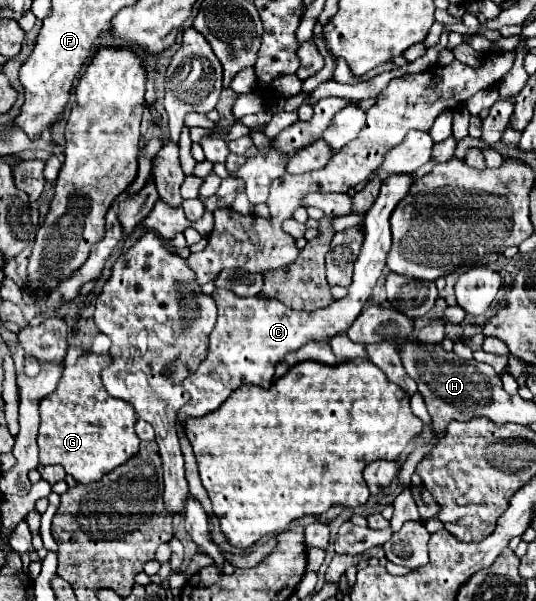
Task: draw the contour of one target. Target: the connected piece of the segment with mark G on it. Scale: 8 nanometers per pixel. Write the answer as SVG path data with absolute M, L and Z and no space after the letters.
M80 355L74 365L64 367L56 391L40 401L40 463L62 465L78 483L100 481L114 467L138 453L140 439L134 431L136 413L132 405L112 399L100 381L100 371L110 365L110 361L110 355Z

